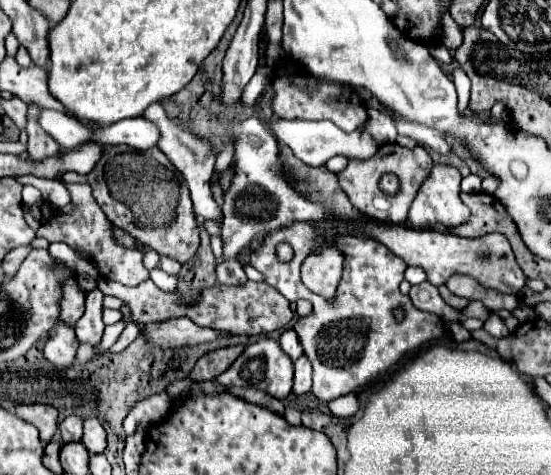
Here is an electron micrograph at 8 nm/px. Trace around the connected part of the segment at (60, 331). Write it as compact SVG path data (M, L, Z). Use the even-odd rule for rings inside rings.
M59 321L55 325L55 333L45 343L45 357L57 367L69 367L71 361L75 359L77 347L79 347L79 341L77 341L75 329Z

